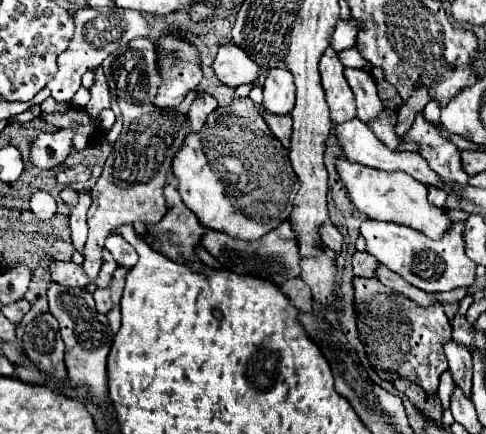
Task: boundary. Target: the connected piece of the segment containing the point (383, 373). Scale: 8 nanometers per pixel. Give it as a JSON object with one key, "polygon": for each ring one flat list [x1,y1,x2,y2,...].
{"polygon":[[354,278,354,290,360,340,378,376,390,382,396,380,398,376,404,376,422,386,426,392,436,394,438,378,448,368,442,344,452,334,450,320,446,318,442,306,440,304,428,308,416,306,406,296,386,288,380,280]]}

